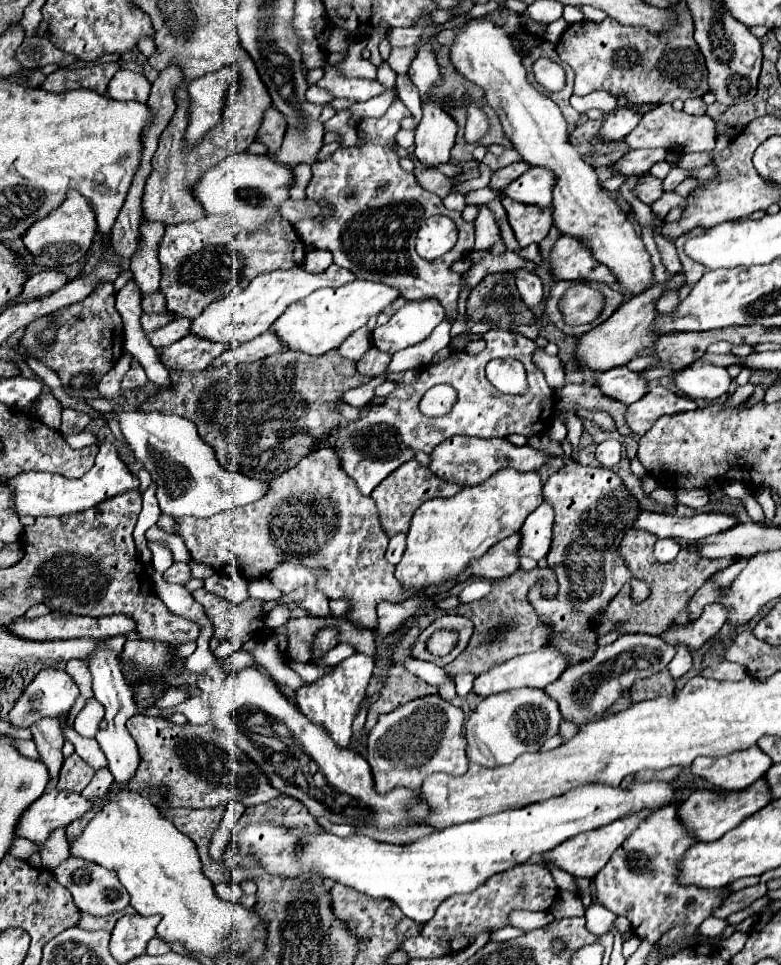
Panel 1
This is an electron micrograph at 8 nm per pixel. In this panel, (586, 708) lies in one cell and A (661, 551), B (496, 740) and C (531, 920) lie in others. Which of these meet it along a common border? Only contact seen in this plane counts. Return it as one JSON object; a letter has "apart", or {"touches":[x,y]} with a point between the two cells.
{"A":"apart","B":{"touches":[554,701]},"C":"apart"}

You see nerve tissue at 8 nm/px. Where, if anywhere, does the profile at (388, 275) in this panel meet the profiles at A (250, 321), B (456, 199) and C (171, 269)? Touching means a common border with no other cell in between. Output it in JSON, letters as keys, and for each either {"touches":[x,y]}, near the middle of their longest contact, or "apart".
{"A":{"touches":[346,269]},"B":{"touches":[449,209]},"C":{"touches":[298,235]}}

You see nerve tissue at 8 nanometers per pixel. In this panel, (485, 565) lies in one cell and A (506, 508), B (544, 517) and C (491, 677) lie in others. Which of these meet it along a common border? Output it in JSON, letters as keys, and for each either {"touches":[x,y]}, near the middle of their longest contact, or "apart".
{"A":{"touches":[485,553]},"B":{"touches":[519,543]},"C":"apart"}

